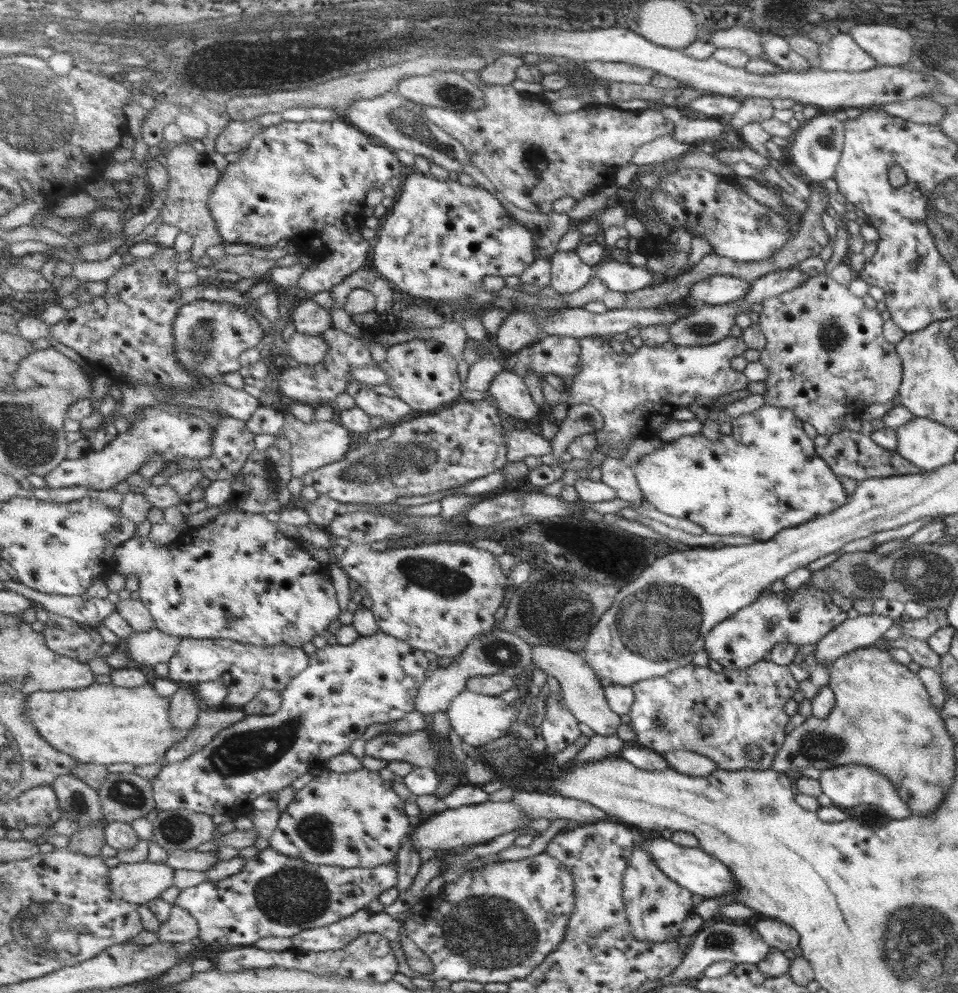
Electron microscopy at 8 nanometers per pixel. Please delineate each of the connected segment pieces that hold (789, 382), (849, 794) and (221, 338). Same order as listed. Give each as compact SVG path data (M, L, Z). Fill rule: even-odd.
M821 273L810 277L808 281L793 290L770 298L763 298L761 304L762 312L759 313L759 326L765 336L766 346L760 351L759 362L764 364L769 371L768 379L765 382L767 389L763 394L766 405L792 410L803 423L811 424L818 434L830 436L846 428L844 418L848 418L848 414L863 417L864 410L871 404L890 402L897 396L902 382L902 366L895 345L888 342L883 336L883 322L885 320L882 319L882 315L876 309L870 310L870 308L866 308L863 300L851 294L849 288L839 284L836 280L832 280L825 273Z
M858 764L831 767L822 771L817 782L821 785L822 793L826 794L836 807L874 804L880 806L888 818L902 820L910 816L910 810L898 791L893 790L891 783L884 776L878 775L869 767Z
M201 297L195 303L187 304L183 307L181 314L177 318L175 324L176 351L183 366L186 366L191 372L197 372L201 375L201 379L205 381L220 381L220 378L230 372L238 372L242 370L243 364L241 358L247 350L261 346L266 336L266 329L262 325L262 321L256 320L252 314L248 314L246 308L238 306L238 304L230 304L230 302L210 302Z

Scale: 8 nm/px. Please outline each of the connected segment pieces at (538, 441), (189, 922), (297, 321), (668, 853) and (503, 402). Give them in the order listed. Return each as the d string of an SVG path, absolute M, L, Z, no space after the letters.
M510 428L507 430L509 462L518 462L528 456L540 458L543 454L553 454L551 440L544 438L542 433L536 434L532 430L518 430Z
M174 904L174 912L168 922L164 922L159 930L159 942L188 942L201 936L201 926L182 906Z
M301 300L293 309L294 314L290 320L296 326L297 331L318 336L327 333L333 327L330 312L314 300Z
M640 838L638 846L639 844L643 844L649 850L656 862L659 863L660 868L669 877L676 879L676 882L698 894L698 896L704 896L705 899L722 898L722 896L736 894L736 890L740 892L740 885L736 883L734 873L728 869L728 866L724 865L720 859L716 859L714 856L707 854L706 851L702 851L699 847L681 846L672 840L666 840L666 838L654 838L654 840L648 841Z
M507 370L498 374L494 383L490 386L490 391L499 402L499 407L512 416L513 419L530 419L541 413L538 404L532 400L532 386L528 386L528 382L524 382L524 372L518 374L516 371Z

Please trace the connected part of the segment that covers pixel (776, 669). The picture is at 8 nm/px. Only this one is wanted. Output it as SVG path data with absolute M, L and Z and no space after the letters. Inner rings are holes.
M764 658L754 665L748 666L744 670L736 669L723 669L720 673L712 671L710 667L702 667L692 663L691 665L685 666L684 668L676 669L674 672L671 672L666 677L652 678L650 680L644 680L637 682L633 689L635 690L637 699L632 711L629 713L631 718L630 724L633 726L634 732L636 732L637 741L635 746L648 748L649 750L661 753L666 755L667 753L672 753L676 750L690 750L695 751L696 754L703 755L704 757L711 758L715 764L721 770L730 771L740 771L740 770L767 770L772 767L772 760L776 757L778 750L784 745L785 736L784 728L789 722L789 717L785 714L784 707L788 702L788 699L792 697L796 690L799 690L799 684L794 679L793 674L790 672L790 669L786 665L779 665L775 662L769 661L767 658ZM748 744L756 744L763 749L764 755L760 760L748 760L745 756L745 747Z

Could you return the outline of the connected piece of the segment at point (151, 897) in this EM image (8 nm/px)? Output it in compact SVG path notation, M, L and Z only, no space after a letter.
M140 862L112 868L112 890L128 902L148 905L176 884L176 868L167 863Z

